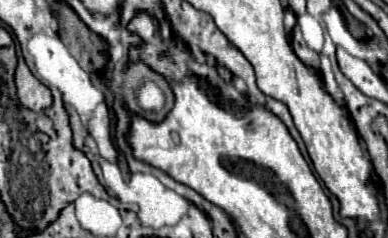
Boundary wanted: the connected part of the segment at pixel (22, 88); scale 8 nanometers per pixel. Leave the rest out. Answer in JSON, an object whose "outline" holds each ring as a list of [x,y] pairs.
{"outline":[[[19,58],[17,64],[17,94],[19,100],[25,108],[33,110],[33,112],[41,112],[47,110],[53,104],[53,96],[51,90],[41,84],[29,70],[29,66],[25,64],[25,58]]]}

